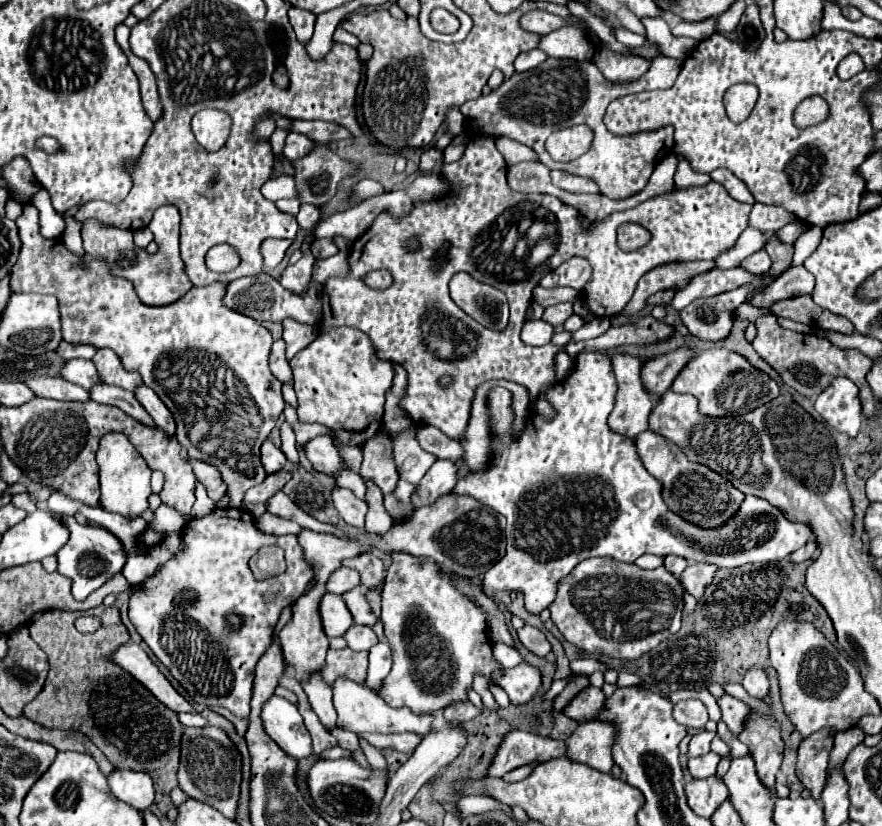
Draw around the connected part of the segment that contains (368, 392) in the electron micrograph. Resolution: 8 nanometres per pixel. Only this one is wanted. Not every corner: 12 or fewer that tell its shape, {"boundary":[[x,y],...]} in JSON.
{"boundary":[[319,333],[291,361],[299,423],[343,445],[381,427],[393,363],[365,333]]}

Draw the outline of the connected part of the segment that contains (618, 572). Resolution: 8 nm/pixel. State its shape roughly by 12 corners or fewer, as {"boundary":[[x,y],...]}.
{"boundary":[[609,557],[559,581],[551,621],[587,653],[637,659],[681,627],[665,567]]}

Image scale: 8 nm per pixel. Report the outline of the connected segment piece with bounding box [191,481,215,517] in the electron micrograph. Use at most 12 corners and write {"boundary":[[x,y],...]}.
{"boundary":[[197,481],[197,501],[193,517],[209,515],[215,503],[209,499],[205,485]]}

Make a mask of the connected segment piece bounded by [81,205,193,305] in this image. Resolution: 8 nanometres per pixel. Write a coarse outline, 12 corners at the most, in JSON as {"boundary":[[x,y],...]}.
{"boundary":[[165,205],[148,228],[153,255],[129,229],[87,219],[85,253],[133,281],[145,305],[193,287],[179,250],[180,214]]}

